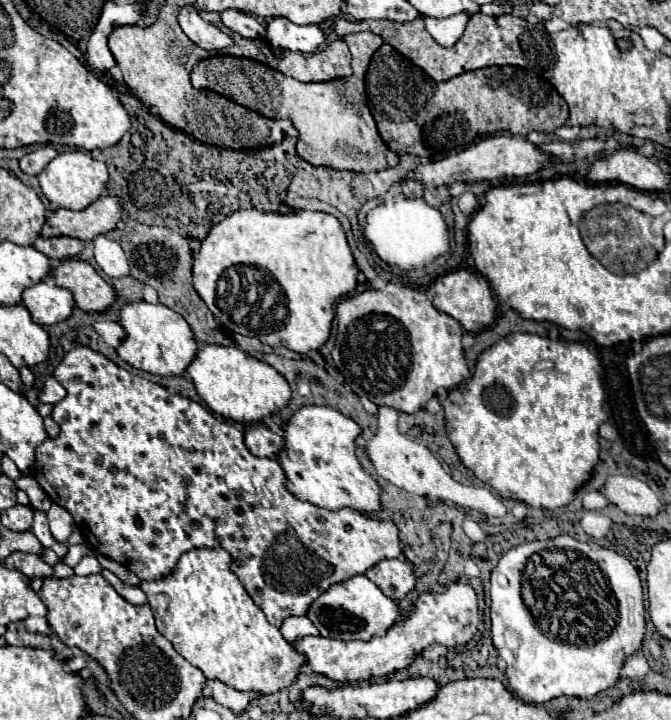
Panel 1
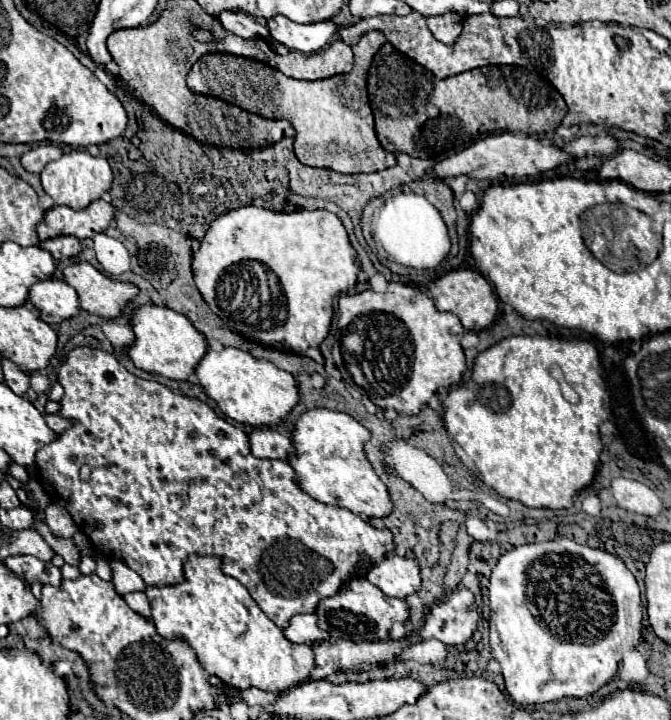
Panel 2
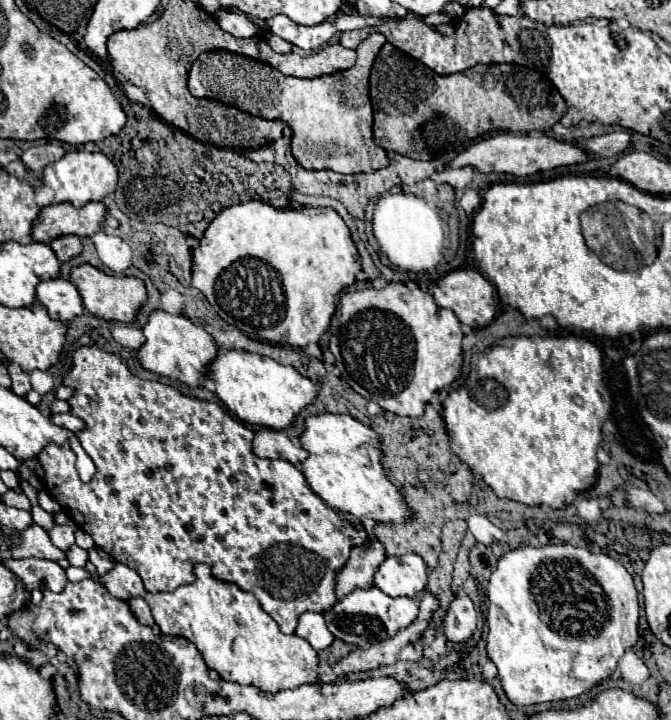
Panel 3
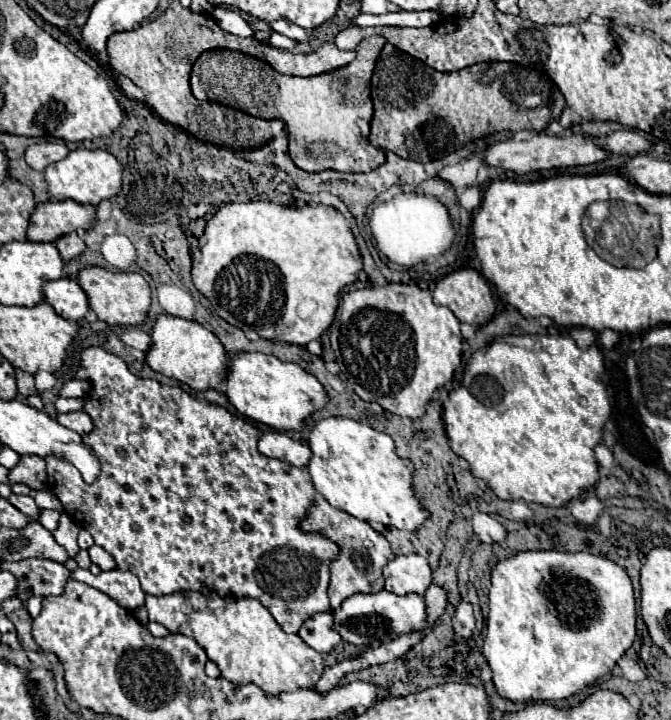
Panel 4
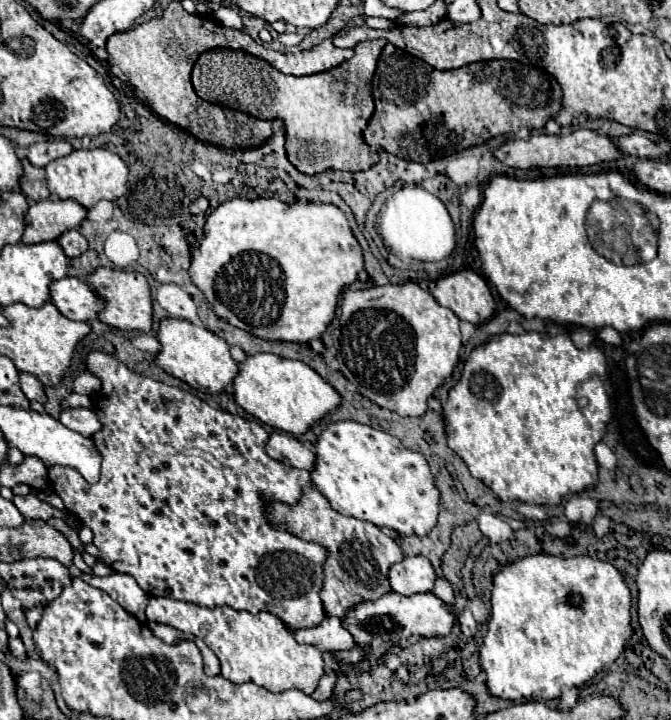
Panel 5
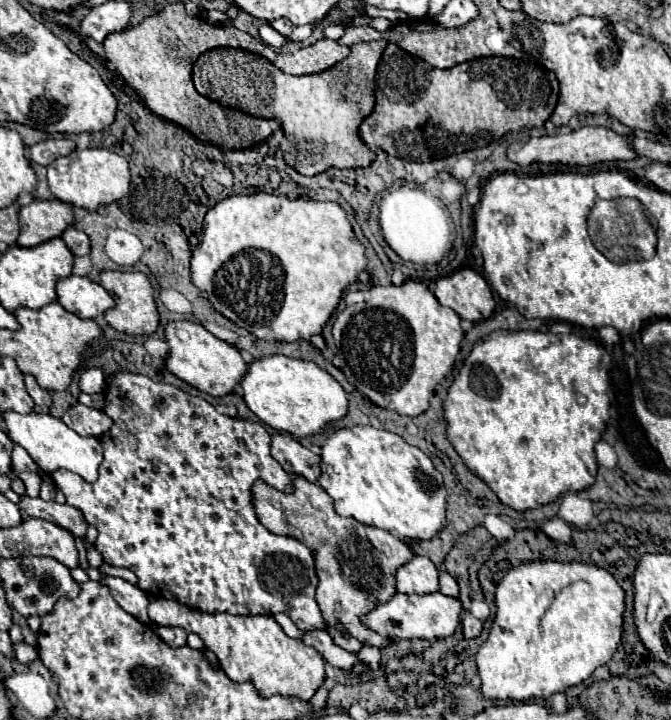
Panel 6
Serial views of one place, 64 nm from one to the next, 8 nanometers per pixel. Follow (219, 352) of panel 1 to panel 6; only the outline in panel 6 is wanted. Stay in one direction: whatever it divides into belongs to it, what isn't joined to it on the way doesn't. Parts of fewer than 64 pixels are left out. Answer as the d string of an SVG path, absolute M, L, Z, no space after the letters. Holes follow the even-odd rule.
M266 356L250 364L242 380L244 402L270 428L284 430L296 438L314 436L330 422L348 414L348 398L344 388L318 364L288 356Z

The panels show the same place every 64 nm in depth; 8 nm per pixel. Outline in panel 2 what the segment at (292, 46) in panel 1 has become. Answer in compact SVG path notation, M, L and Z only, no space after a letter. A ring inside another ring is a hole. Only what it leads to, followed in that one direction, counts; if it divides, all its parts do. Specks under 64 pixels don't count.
M274 16L268 20L270 36L290 50L300 52L318 52L322 50L330 38L342 28L340 24L334 24L332 20L316 22L316 24L296 24L288 20L286 16Z

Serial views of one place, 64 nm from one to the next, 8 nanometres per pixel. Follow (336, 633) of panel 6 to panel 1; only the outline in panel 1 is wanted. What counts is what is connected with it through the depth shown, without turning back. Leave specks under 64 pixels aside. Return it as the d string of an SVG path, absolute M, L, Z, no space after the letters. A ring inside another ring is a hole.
M290 616L290 618L286 618L284 624L280 626L280 632L288 642L300 640L304 636L318 636L320 634L318 628L314 628L314 624L308 616Z

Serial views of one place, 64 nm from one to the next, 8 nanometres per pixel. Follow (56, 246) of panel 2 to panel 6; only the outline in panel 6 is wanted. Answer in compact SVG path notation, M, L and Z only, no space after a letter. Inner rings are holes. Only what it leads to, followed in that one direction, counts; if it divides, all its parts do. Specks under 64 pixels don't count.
M68 228L68 230L64 230L62 240L64 240L64 242L66 242L66 246L72 250L72 254L74 254L74 256L90 254L90 238L88 238L82 230Z

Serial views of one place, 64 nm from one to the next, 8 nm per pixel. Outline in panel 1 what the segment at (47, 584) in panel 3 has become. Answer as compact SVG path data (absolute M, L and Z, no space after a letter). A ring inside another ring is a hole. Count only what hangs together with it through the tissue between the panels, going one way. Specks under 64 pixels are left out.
M14 552L4 560L6 568L22 572L26 578L52 578L54 568L48 566L40 556L26 554L26 552Z

